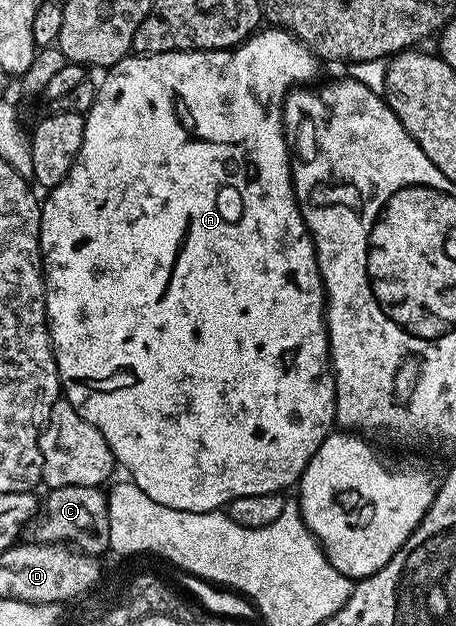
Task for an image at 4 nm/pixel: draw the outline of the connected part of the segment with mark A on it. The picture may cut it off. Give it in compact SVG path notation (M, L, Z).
M282 29L256 30L250 39L243 40L237 47L226 51L170 51L160 55L130 54L106 72L103 84L98 84L91 110L85 115L85 137L81 149L73 161L73 169L55 187L46 192L47 200L42 200L41 225L39 226L39 252L43 255L43 294L47 300L47 329L51 332L51 348L57 361L61 395L105 437L113 453L116 464L128 471L131 482L140 487L142 493L169 509L181 509L189 513L205 513L226 508L237 497L254 495L274 495L286 492L286 487L294 488L305 473L313 453L321 449L327 435L332 434L335 422L335 373L331 366L331 345L327 341L327 316L323 278L319 272L319 262L315 256L315 242L311 239L305 221L299 212L299 202L295 200L295 186L291 184L292 152L289 150L287 136L283 130L283 100L287 92L296 86L298 79L311 79L318 73L320 64L315 52L289 31Z

